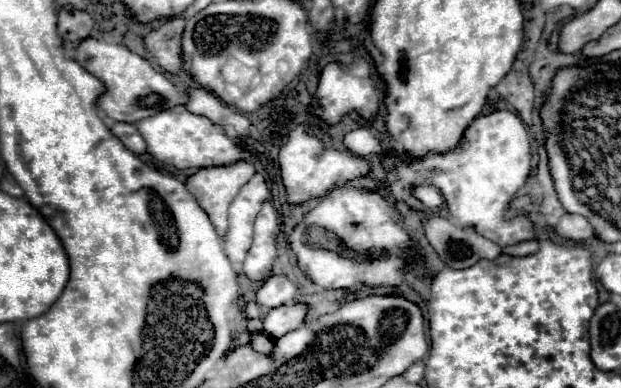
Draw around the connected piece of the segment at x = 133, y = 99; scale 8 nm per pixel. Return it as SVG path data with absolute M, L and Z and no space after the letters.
M85 39L75 49L75 59L91 75L99 77L99 81L103 81L103 85L107 87L107 91L99 99L99 107L115 121L137 123L145 117L157 115L159 111L165 111L165 109L187 103L187 95L183 95L175 87L173 81L169 81L163 73L155 71L149 65L149 61L145 61L143 57L131 53L123 45L105 43L105 41L99 41L99 39Z

